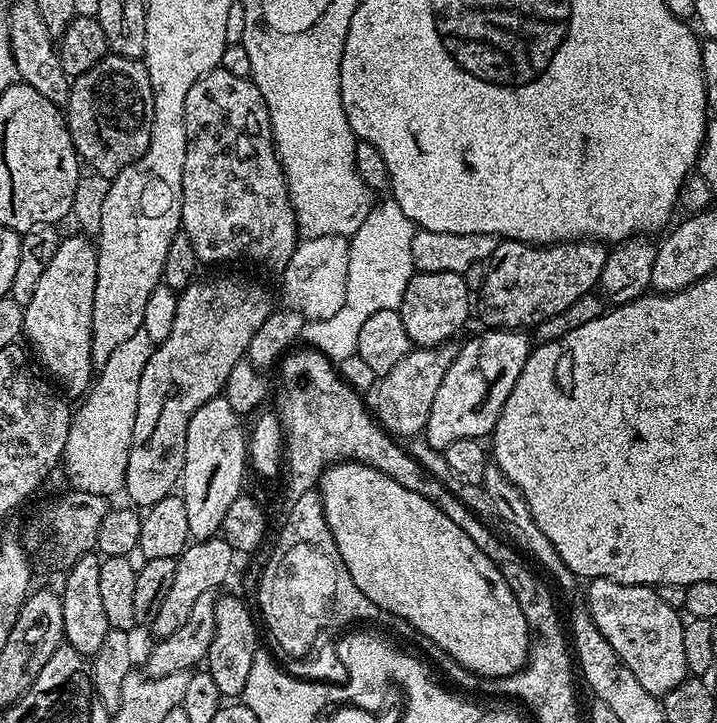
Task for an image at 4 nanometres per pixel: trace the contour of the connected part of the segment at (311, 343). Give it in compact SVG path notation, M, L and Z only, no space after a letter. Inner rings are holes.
M391 198L373 203L362 226L348 240L348 269L346 270L346 302L325 320L310 320L300 331L300 340L309 349L321 352L333 362L356 355L358 333L370 314L378 310L397 310L406 294L406 286L414 275L410 242L418 225Z

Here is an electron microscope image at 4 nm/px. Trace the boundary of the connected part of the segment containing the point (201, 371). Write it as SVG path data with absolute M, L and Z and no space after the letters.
M197 278L179 293L178 314L174 314L174 326L170 335L153 347L144 361L142 374L135 381L138 386L138 402L132 423L130 458L126 462L126 478L123 491L137 509L146 510L154 502L173 495L172 488L181 483L186 458L186 430L190 430L190 418L198 406L206 406L213 398L223 393L230 378L230 370L248 355L250 338L258 334L258 326L274 310L268 292L260 284L248 280L203 280Z

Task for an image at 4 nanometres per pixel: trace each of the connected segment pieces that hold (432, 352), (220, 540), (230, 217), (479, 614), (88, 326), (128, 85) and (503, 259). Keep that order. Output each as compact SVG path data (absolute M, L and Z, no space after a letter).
M452 342L441 344L439 348L416 348L408 352L394 370L383 373L377 379L375 386L366 393L366 403L376 423L389 436L419 437L423 433L438 386L442 386L442 378L446 378L446 370L450 370L457 351L457 345Z
M217 534L208 540L189 543L184 553L176 560L174 582L166 593L158 614L154 614L152 619L150 631L153 632L153 637L169 636L174 634L174 630L179 630L186 622L186 618L190 618L190 610L194 610L194 602L198 602L198 597L219 589L219 584L231 574L232 559L234 559L232 547L224 541L223 535Z
M219 67L206 73L186 94L186 166L182 170L183 235L190 238L201 265L216 264L231 256L245 256L256 264L272 268L283 266L294 254L298 243L296 212L288 196L284 168L272 140L272 123L266 102L249 78L226 74Z
M337 462L325 468L324 475L320 478L318 491L320 500L324 503L326 522L330 526L332 537L338 546L338 554L342 554L342 562L346 562L346 570L350 574L350 578L354 578L354 586L358 586L358 590L362 590L362 594L366 594L370 601L376 603L381 613L388 615L389 612L390 615L405 620L410 627L417 628L426 639L433 640L441 648L441 653L456 659L462 667L468 668L480 678L513 676L527 664L530 651L530 629L526 622L526 614L522 614L522 606L518 606L518 598L514 598L514 590L506 582L504 575L500 573L500 567L476 545L474 538L470 538L470 534L466 534L466 530L462 530L462 526L450 522L450 518L446 518L446 514L442 514L442 510L438 510L438 506L434 506L429 500L422 498L422 494L414 494L414 490L406 490L406 486L394 482L394 478L382 474L371 464Z
M65 235L61 239L58 254L54 254L50 267L42 273L38 287L34 289L34 298L24 305L24 336L32 343L34 356L36 351L40 359L39 367L45 368L43 371L59 385L62 392L64 387L63 395L80 398L87 393L94 376L92 319L98 262L96 244L88 241L91 239L87 235L75 235Z
M109 54L71 81L66 105L68 133L77 156L97 176L117 176L146 154L153 118L154 94L141 61Z
M501 239L497 243L492 259L488 264L488 273L482 290L478 293L480 300L480 320L485 329L511 328L513 330L532 330L544 320L562 314L578 298L589 295L599 285L602 266L606 266L609 249L603 243L589 240L566 240L559 244L524 244L520 240Z

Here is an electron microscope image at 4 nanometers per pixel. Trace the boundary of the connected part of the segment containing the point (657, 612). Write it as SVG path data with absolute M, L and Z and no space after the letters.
M598 578L597 580L588 580L588 601L586 607L588 613L594 618L594 626L610 642L614 654L622 658L622 662L658 698L662 698L674 686L678 686L684 680L689 679L688 663L686 662L686 649L682 647L682 630L684 629L684 620L677 609L671 608L656 593L655 587L646 584L623 584L614 582L610 578Z

